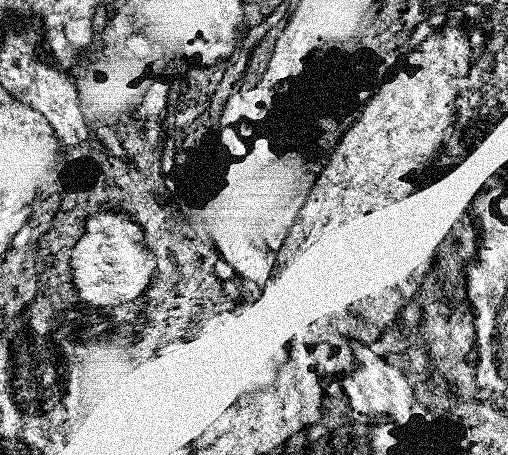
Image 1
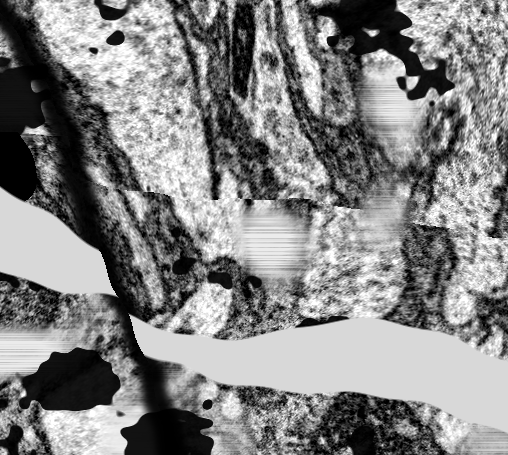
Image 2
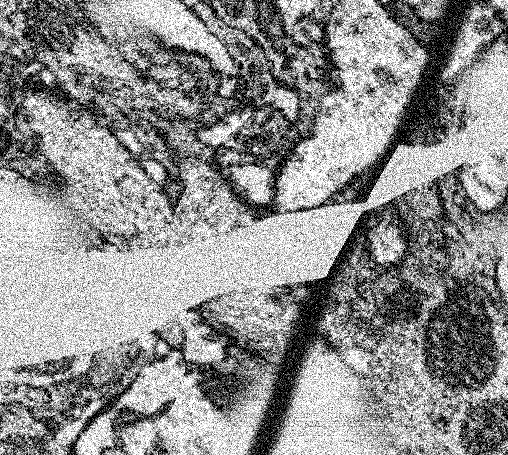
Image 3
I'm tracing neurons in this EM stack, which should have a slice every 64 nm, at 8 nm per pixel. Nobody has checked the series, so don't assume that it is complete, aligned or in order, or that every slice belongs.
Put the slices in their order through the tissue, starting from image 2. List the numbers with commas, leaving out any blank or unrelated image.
2, 1, 3

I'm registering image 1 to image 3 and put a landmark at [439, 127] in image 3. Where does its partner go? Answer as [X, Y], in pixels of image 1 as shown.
[48, 186]

